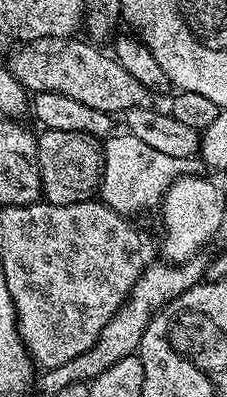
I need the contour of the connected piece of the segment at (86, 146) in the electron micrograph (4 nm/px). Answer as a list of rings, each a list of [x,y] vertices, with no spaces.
[[[43,130],[37,139],[42,199],[46,203],[69,206],[92,199],[98,193],[99,184],[103,181],[103,154],[94,139],[69,130]]]

